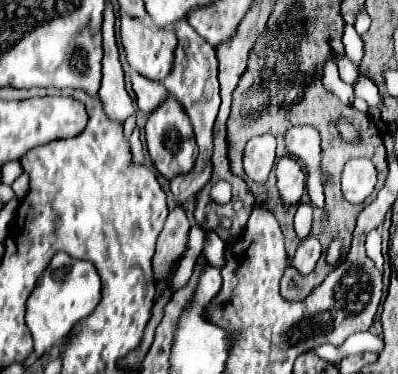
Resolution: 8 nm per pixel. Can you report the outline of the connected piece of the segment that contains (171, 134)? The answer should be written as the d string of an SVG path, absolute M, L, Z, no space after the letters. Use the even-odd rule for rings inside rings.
M167 97L167 103L163 107L159 107L159 111L153 111L153 115L149 117L149 121L145 125L145 139L147 139L151 161L155 163L157 171L167 181L171 181L173 177L177 177L181 173L189 173L193 169L199 147L195 143L191 121L187 119L187 115L183 115L183 107L179 107L179 103L175 103L175 99Z

